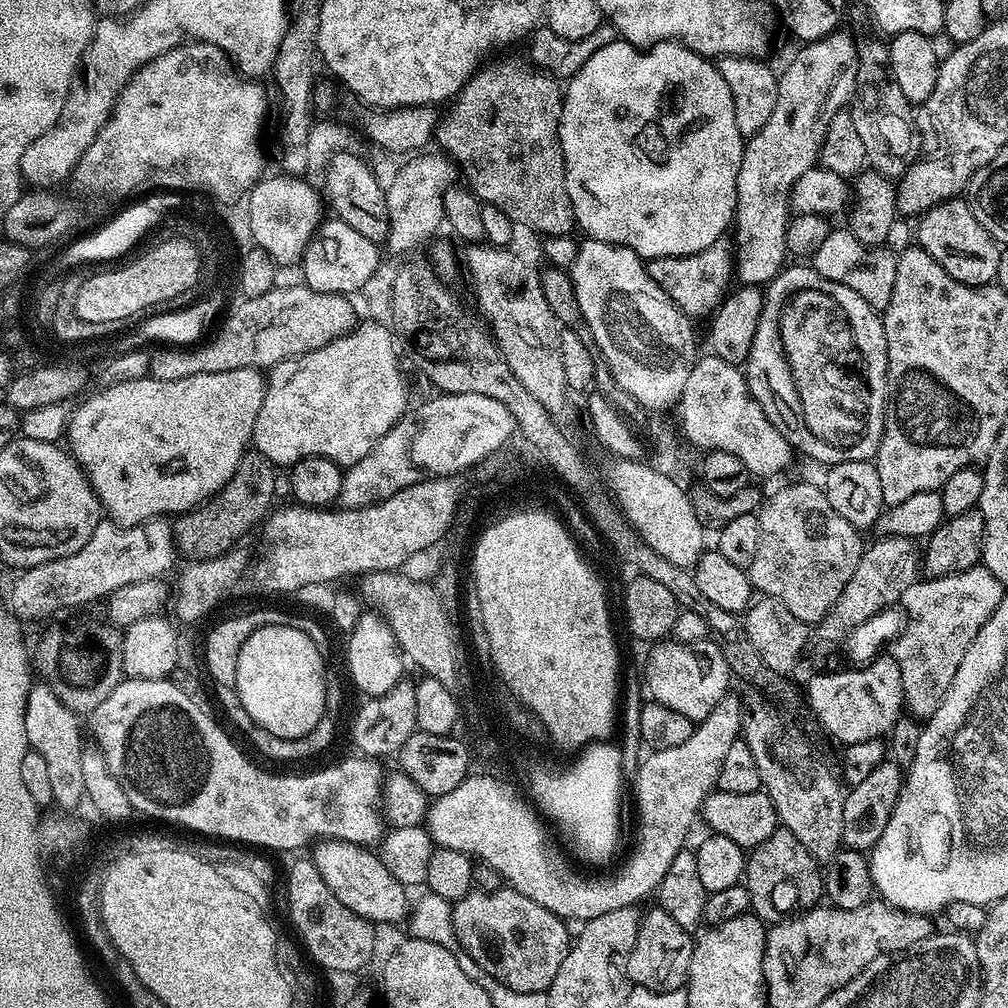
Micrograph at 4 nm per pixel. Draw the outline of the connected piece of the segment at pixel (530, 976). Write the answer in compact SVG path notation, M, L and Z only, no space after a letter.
M507 886L493 892L467 892L452 904L452 925L466 954L486 974L510 986L510 990L523 992L548 991L570 943L569 925L565 921Z

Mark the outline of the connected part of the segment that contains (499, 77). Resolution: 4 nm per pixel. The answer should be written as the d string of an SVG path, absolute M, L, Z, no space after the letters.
M520 60L487 64L462 88L468 108L452 108L448 117L437 123L435 143L440 143L439 151L458 166L463 179L468 179L467 187L480 201L498 206L521 229L540 232L541 237L567 236L577 222L570 194L566 194L560 145L561 81Z

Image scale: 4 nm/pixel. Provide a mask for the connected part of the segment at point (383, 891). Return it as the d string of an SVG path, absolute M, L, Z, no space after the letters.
M321 840L315 845L316 869L318 874L334 890L334 898L342 906L354 910L362 918L372 921L373 925L396 924L405 919L410 911L410 896L403 884L386 870L379 855L371 847L363 844L351 844L345 840Z

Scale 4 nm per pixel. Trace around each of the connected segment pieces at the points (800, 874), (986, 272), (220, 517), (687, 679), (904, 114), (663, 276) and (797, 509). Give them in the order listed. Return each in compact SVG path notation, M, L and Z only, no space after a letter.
M777 827L766 842L751 849L746 856L746 867L742 881L752 903L751 911L765 922L779 922L793 914L817 907L824 896L824 877L821 865L794 838L790 830Z
M967 199L943 200L924 213L915 225L914 240L926 250L926 254L930 254L930 258L934 258L934 262L938 262L938 266L942 266L942 270L946 270L946 274L950 274L950 278L958 282L981 288L983 284L996 280L1001 245L988 233L984 224L974 218L972 205Z
M245 452L234 478L230 478L220 492L175 521L177 549L193 561L214 559L231 550L250 528L256 523L257 527L269 515L272 499L276 496L276 472L277 469L261 452Z
M656 642L651 645L652 653L648 656L648 665L644 668L644 680L648 683L648 692L655 703L666 706L670 710L678 710L678 714L686 714L694 722L699 722L722 702L722 698L729 695L728 688L728 666L729 657L716 644L709 642L699 643L677 643L677 642Z
M864 38L855 43L858 74L855 76L856 92L850 102L850 113L864 144L869 167L889 180L898 180L907 172L914 159L916 122L912 105L899 89L898 82L894 81L887 43L880 40Z
M722 238L714 242L714 246L706 246L706 250L698 254L663 256L657 260L647 261L646 265L650 278L669 295L685 315L691 318L708 318L724 303L729 291L728 283L733 283L734 248L729 241L727 244L727 239Z
M788 484L785 488L780 488L772 497L765 499L758 509L760 517L760 538L758 540L758 554L754 558L751 568L747 569L748 579L752 581L753 589L757 593L764 596L773 596L778 602L782 602L782 606L786 606L786 610L790 610L790 614L794 614L794 618L802 618L802 622L806 622L810 626L819 625L824 615L838 602L838 598L842 594L842 590L846 590L846 586L850 582L850 578L856 570L858 570L858 562L864 557L866 540L863 540L861 529L850 526L850 522L846 522L846 518L842 518L842 514L838 514L838 510L834 510L834 506L830 506L830 502L826 498L823 487L812 484Z

